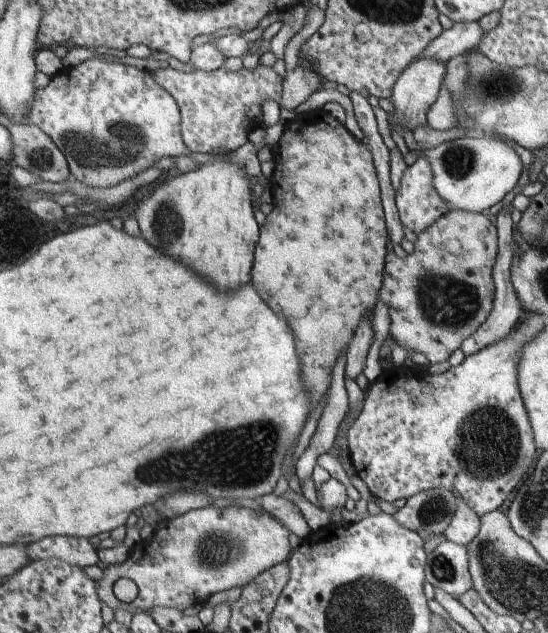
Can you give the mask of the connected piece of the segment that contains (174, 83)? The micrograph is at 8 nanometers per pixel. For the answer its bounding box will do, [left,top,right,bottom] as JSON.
[155,62,282,154]

